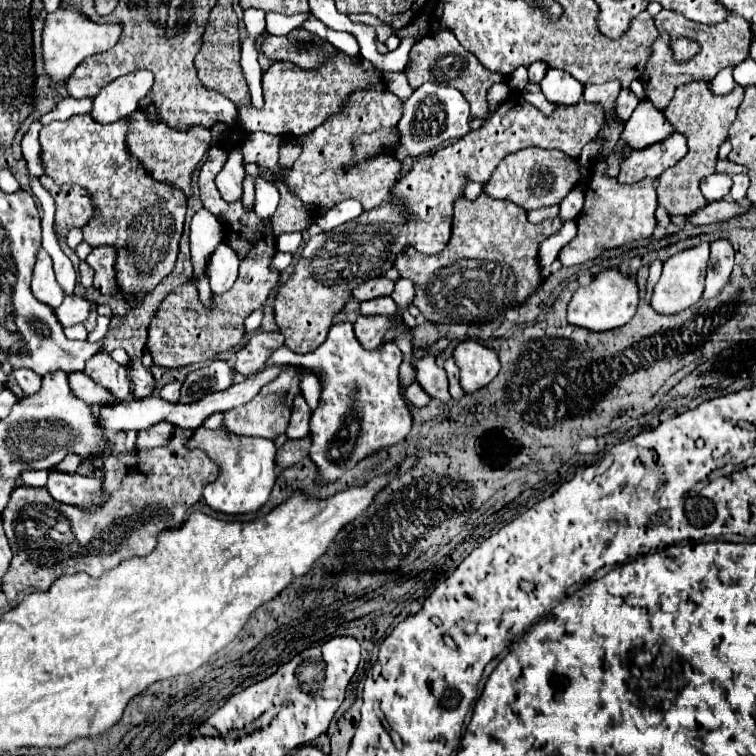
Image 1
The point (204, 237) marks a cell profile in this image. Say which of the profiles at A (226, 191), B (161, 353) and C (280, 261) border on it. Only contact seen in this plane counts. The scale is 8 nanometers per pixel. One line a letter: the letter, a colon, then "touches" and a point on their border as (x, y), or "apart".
A: apart
B: touches (199, 298)
C: apart

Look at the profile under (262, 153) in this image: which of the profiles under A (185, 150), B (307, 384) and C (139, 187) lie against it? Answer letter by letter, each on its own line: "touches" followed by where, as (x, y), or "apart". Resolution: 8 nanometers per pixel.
A: apart
B: apart
C: apart

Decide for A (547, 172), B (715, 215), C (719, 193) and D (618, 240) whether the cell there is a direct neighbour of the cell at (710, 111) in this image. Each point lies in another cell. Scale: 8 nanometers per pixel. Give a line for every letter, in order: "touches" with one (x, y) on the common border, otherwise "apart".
A: apart
B: touches (695, 212)
C: touches (701, 182)
D: touches (656, 192)

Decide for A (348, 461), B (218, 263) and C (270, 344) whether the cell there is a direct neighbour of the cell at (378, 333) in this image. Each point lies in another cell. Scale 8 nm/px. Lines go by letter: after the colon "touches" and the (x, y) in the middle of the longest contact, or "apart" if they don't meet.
A: touches (360, 343)
B: apart
C: apart

